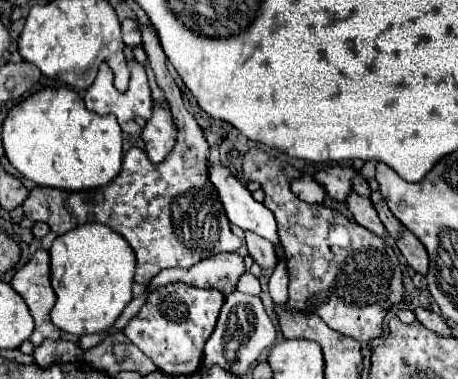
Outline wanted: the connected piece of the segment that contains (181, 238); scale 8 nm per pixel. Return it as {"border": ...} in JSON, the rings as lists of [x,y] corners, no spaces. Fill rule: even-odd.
{"border":[[[142,24],[142,46],[148,62],[156,74],[158,86],[164,90],[170,112],[178,126],[178,140],[164,162],[154,164],[140,148],[130,148],[124,154],[120,174],[104,188],[86,192],[64,192],[58,188],[36,186],[26,198],[24,212],[34,222],[50,224],[52,232],[64,234],[74,226],[98,222],[120,236],[132,246],[136,254],[136,276],[140,286],[146,286],[160,270],[180,266],[190,268],[196,262],[218,252],[236,252],[242,240],[232,234],[230,222],[218,200],[218,194],[208,178],[210,146],[202,136],[196,118],[184,108],[180,88],[166,68],[166,54],[160,46],[158,34],[152,26]]]}

